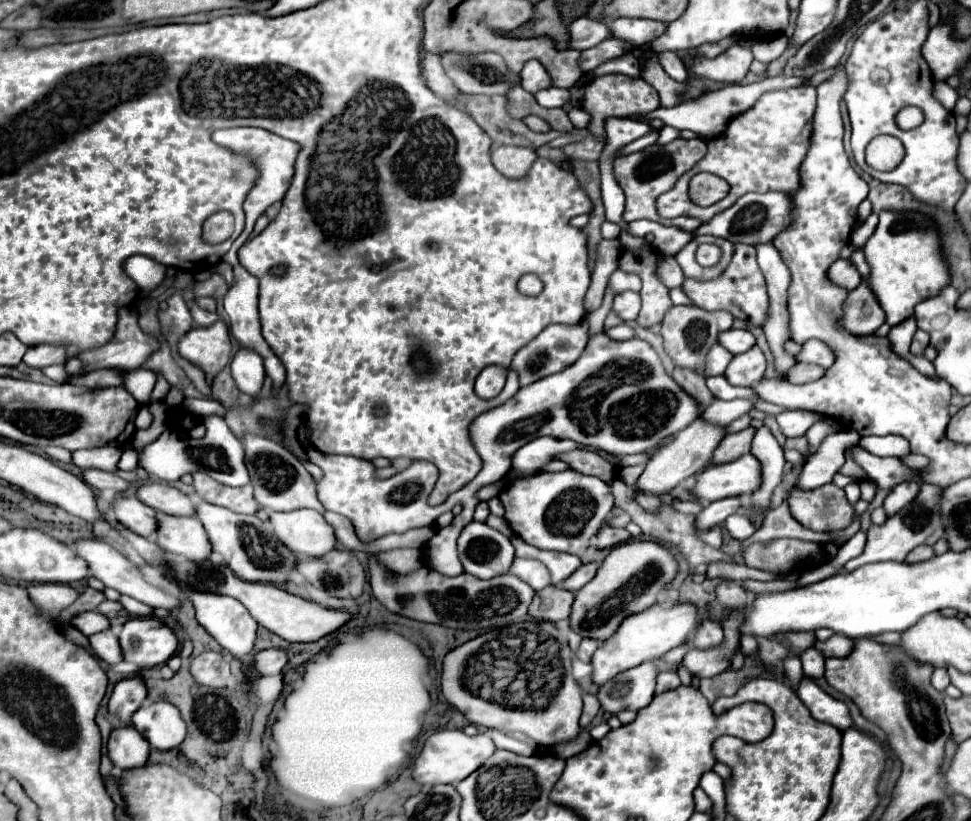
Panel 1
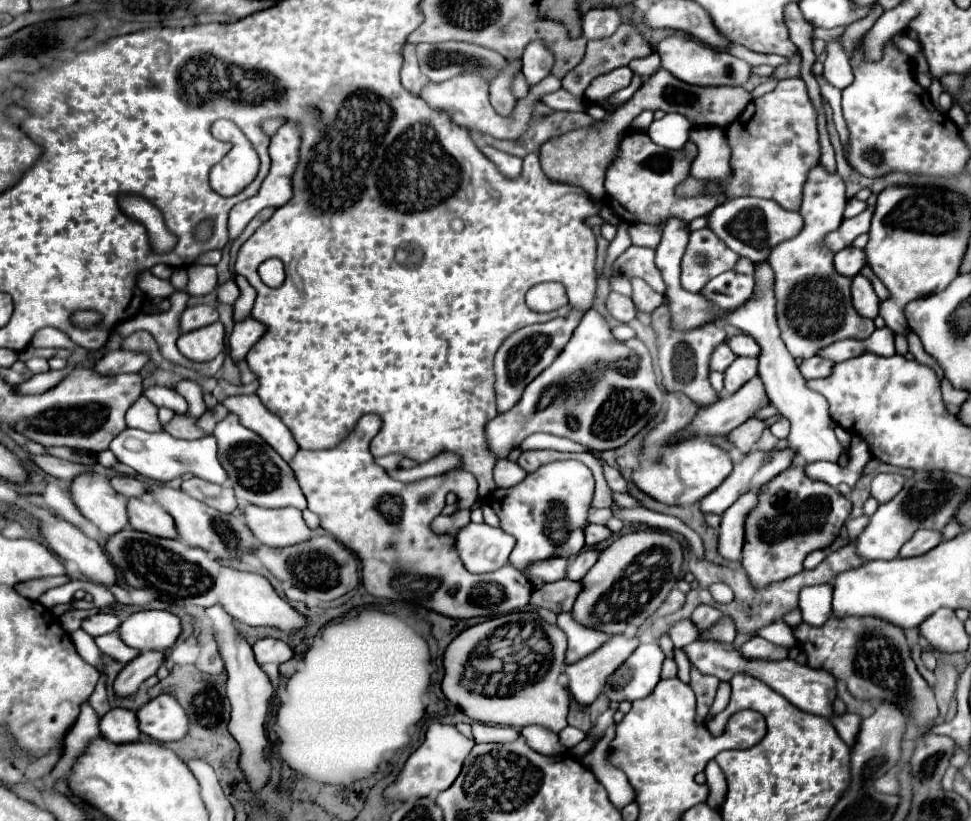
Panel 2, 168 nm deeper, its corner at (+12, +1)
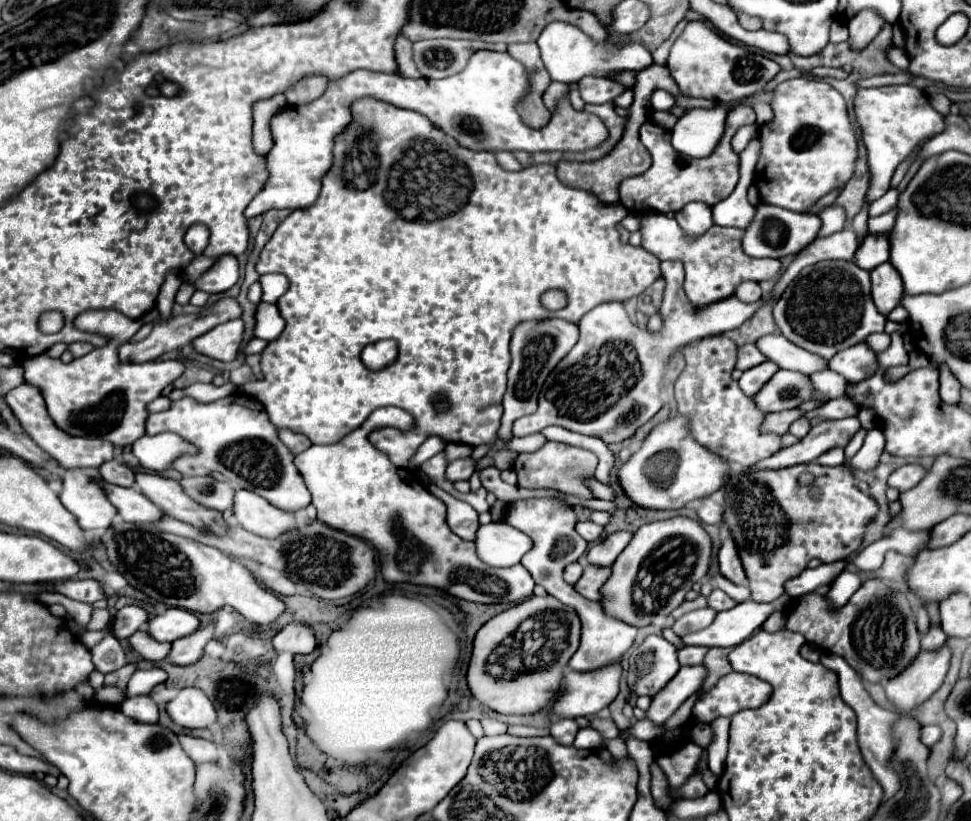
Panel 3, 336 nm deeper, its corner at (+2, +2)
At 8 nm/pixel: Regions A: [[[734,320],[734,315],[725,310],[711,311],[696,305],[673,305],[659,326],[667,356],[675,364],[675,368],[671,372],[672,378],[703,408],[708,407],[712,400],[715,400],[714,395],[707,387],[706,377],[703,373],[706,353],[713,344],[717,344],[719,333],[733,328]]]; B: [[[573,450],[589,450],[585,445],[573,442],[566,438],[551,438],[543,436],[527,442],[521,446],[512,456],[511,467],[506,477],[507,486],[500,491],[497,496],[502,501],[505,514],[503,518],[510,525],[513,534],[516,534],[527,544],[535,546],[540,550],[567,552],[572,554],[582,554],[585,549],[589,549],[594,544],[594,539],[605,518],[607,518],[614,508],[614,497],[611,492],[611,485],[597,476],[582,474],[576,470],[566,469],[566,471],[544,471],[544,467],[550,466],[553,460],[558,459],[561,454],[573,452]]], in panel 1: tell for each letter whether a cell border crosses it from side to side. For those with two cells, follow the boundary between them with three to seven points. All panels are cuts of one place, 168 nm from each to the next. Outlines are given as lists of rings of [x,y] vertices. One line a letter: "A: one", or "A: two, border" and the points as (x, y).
A: two, border (675, 367), (695, 368), (702, 373)
B: two, border (543, 471), (525, 477), (508, 482)

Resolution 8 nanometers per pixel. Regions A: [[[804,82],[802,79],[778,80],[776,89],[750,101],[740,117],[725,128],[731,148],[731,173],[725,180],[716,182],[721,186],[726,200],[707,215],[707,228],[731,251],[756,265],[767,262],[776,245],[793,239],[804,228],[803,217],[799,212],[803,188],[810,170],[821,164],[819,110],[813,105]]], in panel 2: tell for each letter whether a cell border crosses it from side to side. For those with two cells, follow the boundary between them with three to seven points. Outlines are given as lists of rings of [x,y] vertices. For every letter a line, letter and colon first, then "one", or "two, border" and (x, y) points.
A: two, border (726, 199), (741, 195), (757, 196), (774, 200), (783, 208), (798, 212)

